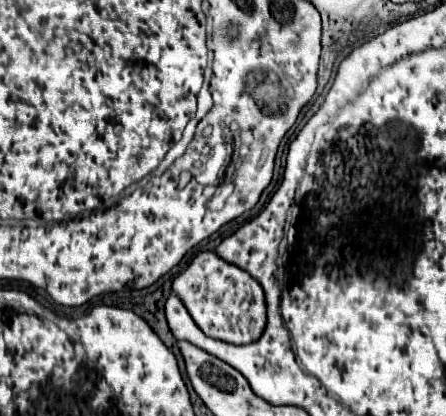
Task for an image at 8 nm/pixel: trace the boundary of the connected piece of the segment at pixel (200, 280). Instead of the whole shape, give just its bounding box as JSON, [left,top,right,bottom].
[173,250,265,344]

